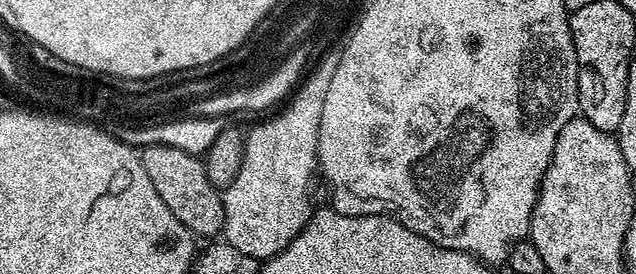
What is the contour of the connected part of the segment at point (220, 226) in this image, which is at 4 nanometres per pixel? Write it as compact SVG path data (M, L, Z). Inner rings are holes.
M146 145L140 150L140 154L147 175L151 175L151 183L155 187L155 191L159 191L163 203L167 203L167 207L171 207L171 215L175 215L175 219L179 219L179 223L186 225L198 238L216 238L213 236L216 233L218 236L225 227L225 203L222 194L211 183L211 179L207 179L204 160L192 153L184 153L178 149L169 149L166 145Z

